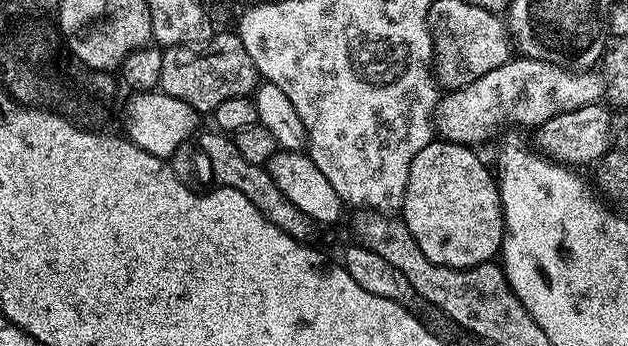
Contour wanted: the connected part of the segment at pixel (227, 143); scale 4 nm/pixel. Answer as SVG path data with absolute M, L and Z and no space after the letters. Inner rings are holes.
M214 128L209 129L202 135L197 135L196 145L202 149L204 156L208 156L209 162L212 163L214 182L218 186L236 188L236 192L248 196L248 200L252 200L252 204L256 204L258 211L272 224L276 224L280 232L299 240L309 239L309 234L316 230L316 224L311 218L304 216L304 212L300 212L300 208L296 208L296 204L292 204L288 196L284 196L284 192L272 180L269 169L266 166L248 164L248 160L240 156L240 148L236 148L231 135L221 133Z

